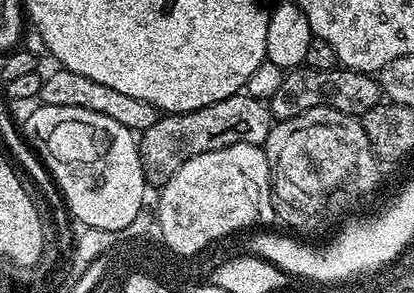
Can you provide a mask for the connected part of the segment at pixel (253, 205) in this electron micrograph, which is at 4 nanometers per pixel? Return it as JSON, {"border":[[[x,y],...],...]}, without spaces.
{"border":[[[236,143],[232,147],[220,147],[220,151],[208,151],[204,155],[196,155],[192,159],[185,161],[182,166],[171,177],[167,177],[161,186],[162,194],[158,197],[158,209],[156,208],[156,219],[161,224],[160,230],[163,231],[163,243],[165,248],[171,254],[180,256],[192,256],[201,254],[203,251],[209,250],[213,241],[218,241],[221,237],[226,237],[229,233],[234,233],[237,229],[246,228],[247,231],[253,230],[255,227],[262,227],[264,224],[276,217],[274,212],[274,195],[272,192],[272,178],[270,176],[270,168],[268,167],[268,159],[266,158],[266,150],[260,145],[249,145],[248,143]]]}

